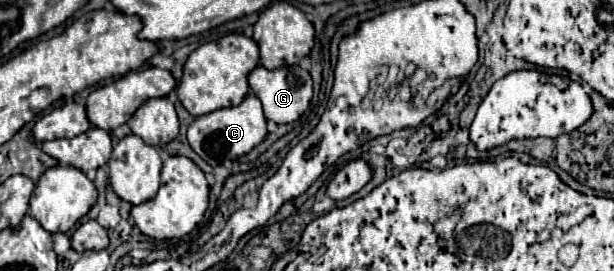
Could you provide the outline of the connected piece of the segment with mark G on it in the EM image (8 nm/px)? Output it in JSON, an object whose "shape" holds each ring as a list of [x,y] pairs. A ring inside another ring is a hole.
{"shape":[[[257,65],[251,75],[249,75],[249,87],[251,91],[261,99],[265,117],[273,123],[293,123],[297,121],[309,107],[313,87],[311,87],[311,75],[301,69],[299,65],[295,67],[283,67],[283,69],[265,69],[263,65]]]}

